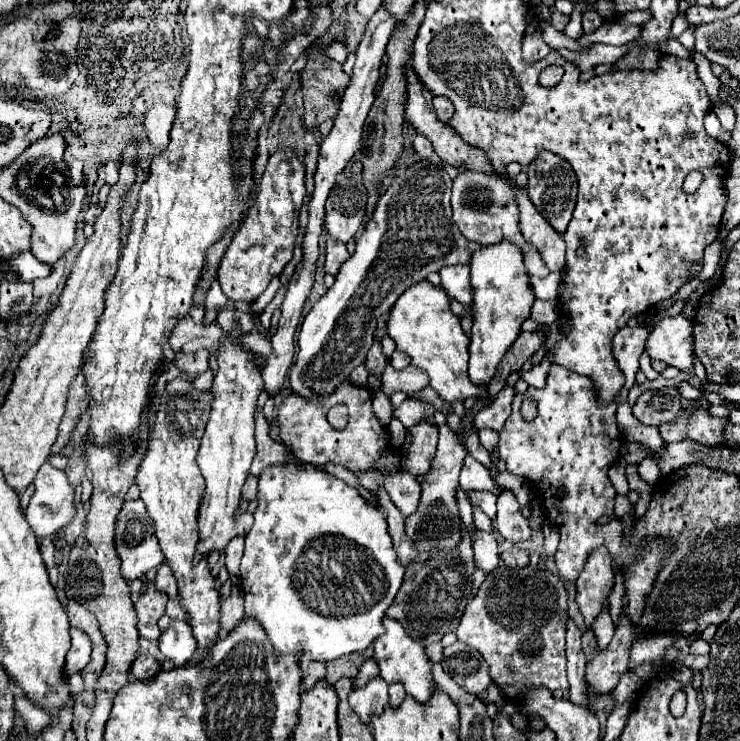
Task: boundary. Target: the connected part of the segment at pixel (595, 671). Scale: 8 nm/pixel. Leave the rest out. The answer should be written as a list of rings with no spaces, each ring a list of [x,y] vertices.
[[[622,618],[608,648],[596,654],[592,662],[588,662],[584,680],[590,696],[608,694],[612,688],[616,688],[620,676],[628,672],[628,650],[634,640],[632,634],[634,634],[632,622]]]

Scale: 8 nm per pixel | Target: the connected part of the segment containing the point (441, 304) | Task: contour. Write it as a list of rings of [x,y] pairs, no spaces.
[[[428,280],[408,288],[388,312],[386,332],[396,342],[396,350],[408,354],[410,364],[430,376],[430,388],[436,390],[446,402],[464,400],[468,396],[486,396],[486,388],[472,384],[468,378],[470,340],[460,328],[460,318],[452,314],[444,288],[432,286]]]

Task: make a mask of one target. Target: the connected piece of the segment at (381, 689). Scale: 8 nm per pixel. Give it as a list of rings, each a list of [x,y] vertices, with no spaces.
[[[376,676],[364,688],[354,688],[348,696],[348,702],[350,708],[366,724],[370,724],[370,716],[380,714],[384,704],[388,704],[388,684],[380,676]]]

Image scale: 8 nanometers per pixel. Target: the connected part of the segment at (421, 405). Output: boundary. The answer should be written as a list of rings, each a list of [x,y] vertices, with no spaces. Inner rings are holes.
[[[404,400],[398,408],[394,408],[392,416],[396,416],[406,428],[412,428],[414,424],[428,420],[436,414],[434,404],[424,402],[424,400]]]

